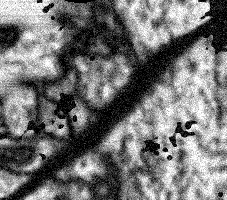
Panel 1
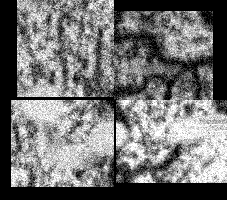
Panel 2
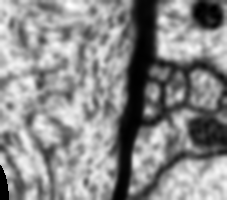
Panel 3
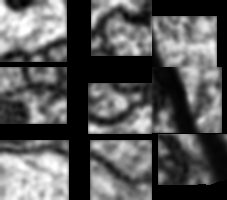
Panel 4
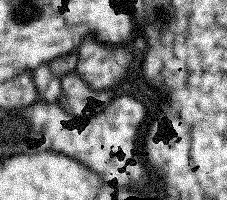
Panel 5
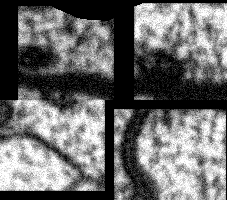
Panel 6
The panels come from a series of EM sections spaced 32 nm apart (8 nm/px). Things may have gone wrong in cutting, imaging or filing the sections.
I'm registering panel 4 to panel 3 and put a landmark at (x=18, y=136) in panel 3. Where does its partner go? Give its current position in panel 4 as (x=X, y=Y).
(x=205, y=121)

